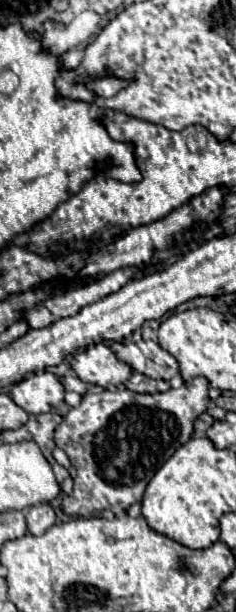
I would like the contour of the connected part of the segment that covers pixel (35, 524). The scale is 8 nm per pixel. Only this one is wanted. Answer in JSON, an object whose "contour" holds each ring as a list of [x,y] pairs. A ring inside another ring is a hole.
{"contour":[[[35,505],[27,511],[27,527],[33,535],[43,535],[49,527],[57,523],[57,515],[51,505]]]}

